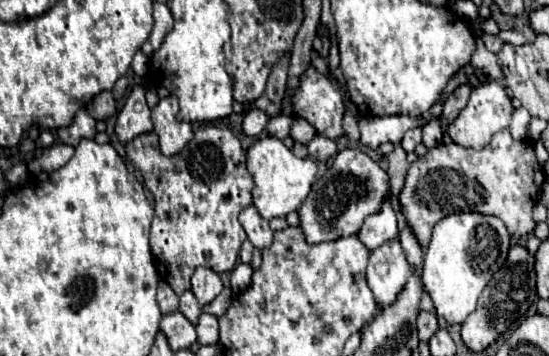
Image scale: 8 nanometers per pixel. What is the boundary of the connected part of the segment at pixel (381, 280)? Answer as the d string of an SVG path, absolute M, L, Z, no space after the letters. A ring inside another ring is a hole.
M393 238L371 252L367 284L379 306L391 304L409 278L409 262L399 238Z

